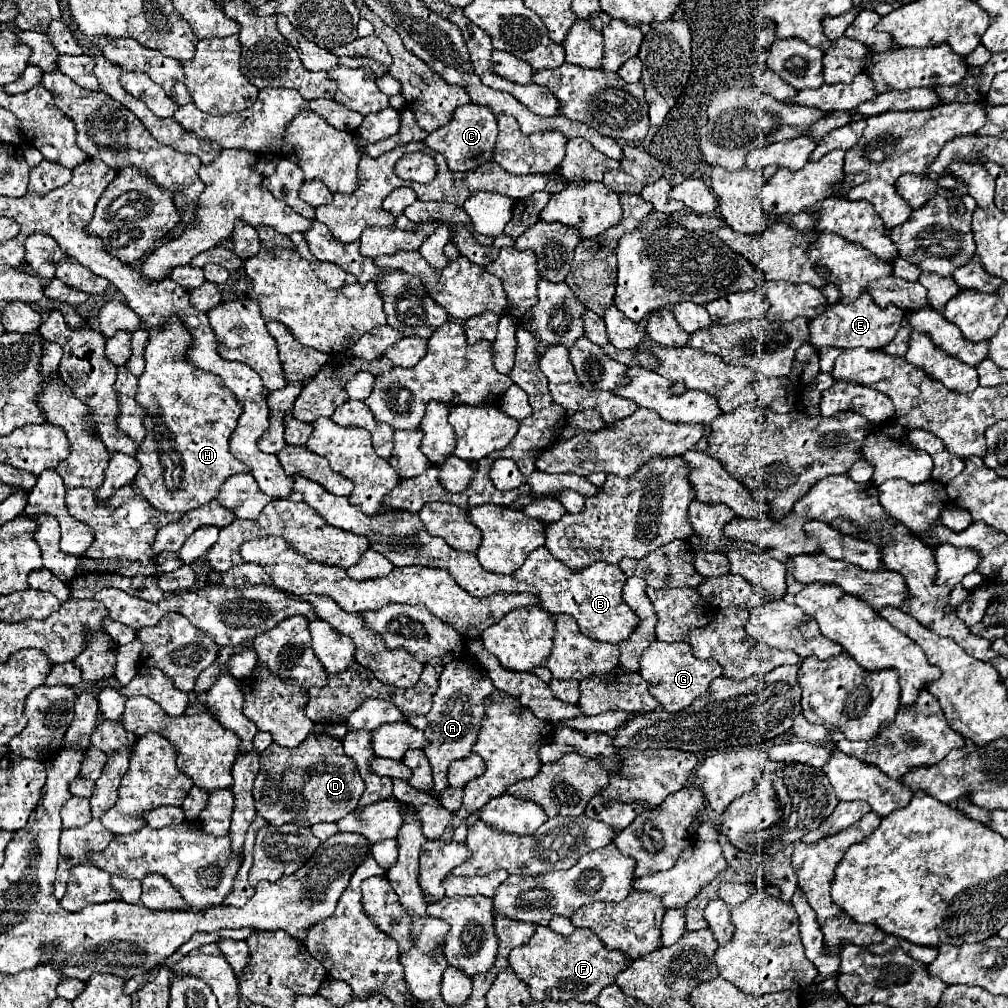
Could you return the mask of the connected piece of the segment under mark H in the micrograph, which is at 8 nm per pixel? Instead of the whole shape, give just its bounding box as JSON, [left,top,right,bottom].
[133,316,249,514]

